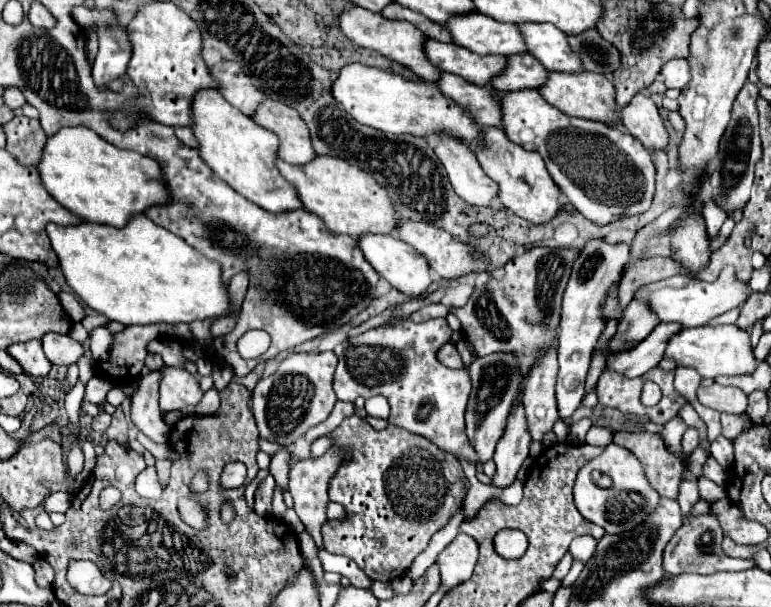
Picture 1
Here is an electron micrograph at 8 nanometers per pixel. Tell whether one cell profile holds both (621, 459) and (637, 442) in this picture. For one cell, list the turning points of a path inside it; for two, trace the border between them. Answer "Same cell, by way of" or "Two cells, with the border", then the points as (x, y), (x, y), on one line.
Two cells, with the border (612, 441), (616, 445), (625, 447), (638, 458), (648, 483), (658, 491), (661, 497)

